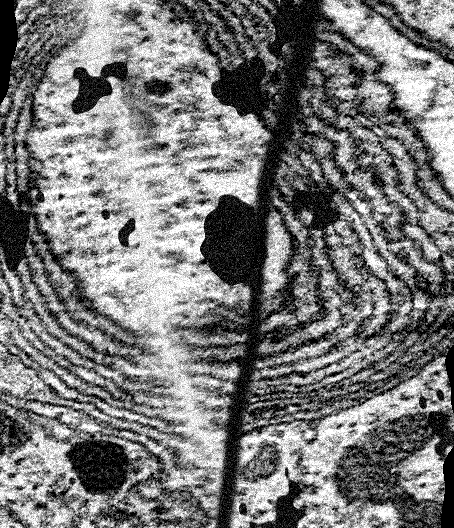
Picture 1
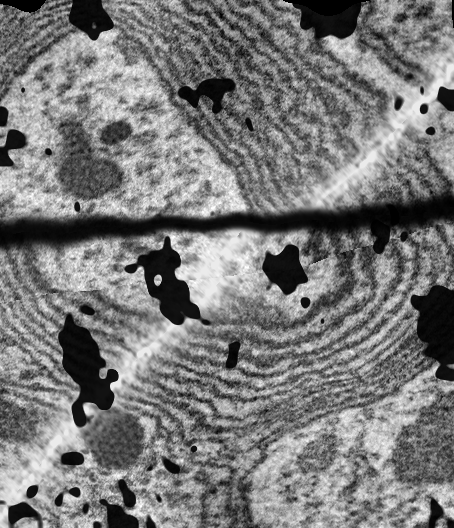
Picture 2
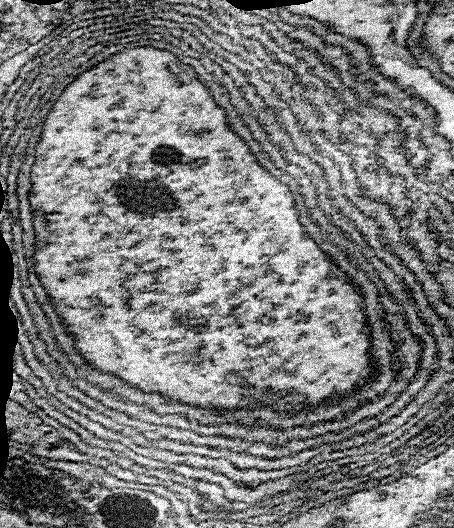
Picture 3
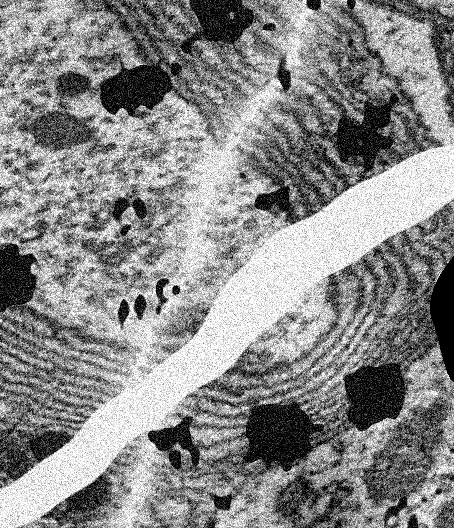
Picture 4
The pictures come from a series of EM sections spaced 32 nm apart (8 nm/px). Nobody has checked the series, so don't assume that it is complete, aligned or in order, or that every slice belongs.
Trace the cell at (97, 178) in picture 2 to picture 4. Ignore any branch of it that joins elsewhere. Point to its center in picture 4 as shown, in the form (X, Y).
(90, 192)

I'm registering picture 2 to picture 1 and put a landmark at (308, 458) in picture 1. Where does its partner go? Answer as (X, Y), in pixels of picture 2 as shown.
(366, 443)

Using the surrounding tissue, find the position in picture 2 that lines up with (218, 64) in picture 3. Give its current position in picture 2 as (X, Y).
(170, 35)

